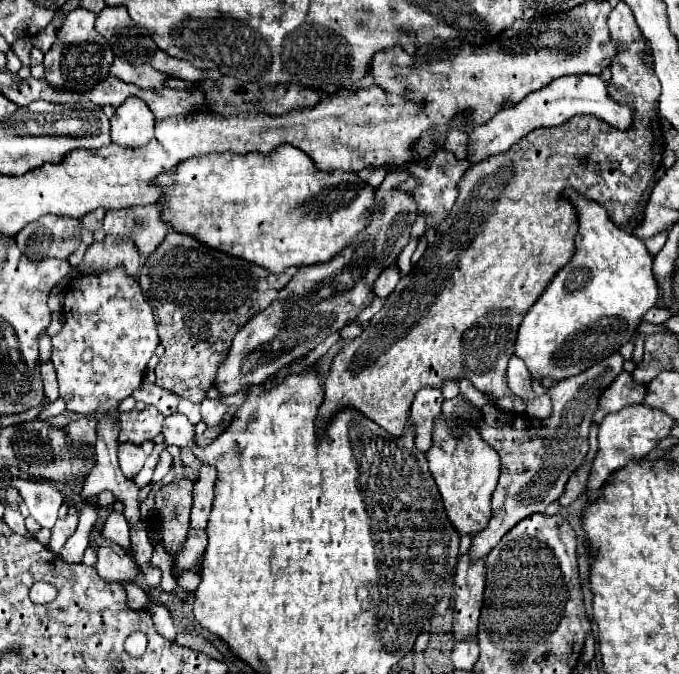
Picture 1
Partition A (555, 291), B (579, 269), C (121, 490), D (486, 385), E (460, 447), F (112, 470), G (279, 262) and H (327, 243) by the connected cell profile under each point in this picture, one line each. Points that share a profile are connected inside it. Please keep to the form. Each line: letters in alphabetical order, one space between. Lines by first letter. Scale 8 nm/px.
A B
C F
D
E
G H

